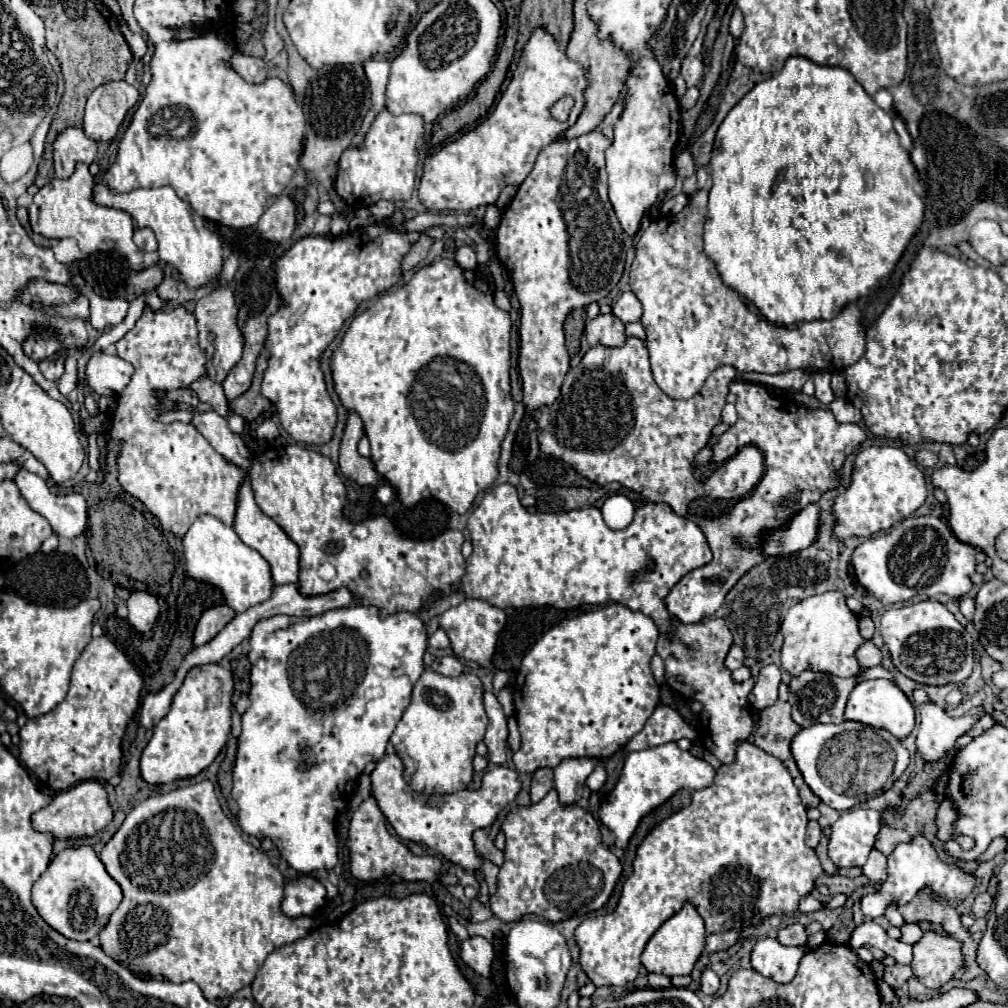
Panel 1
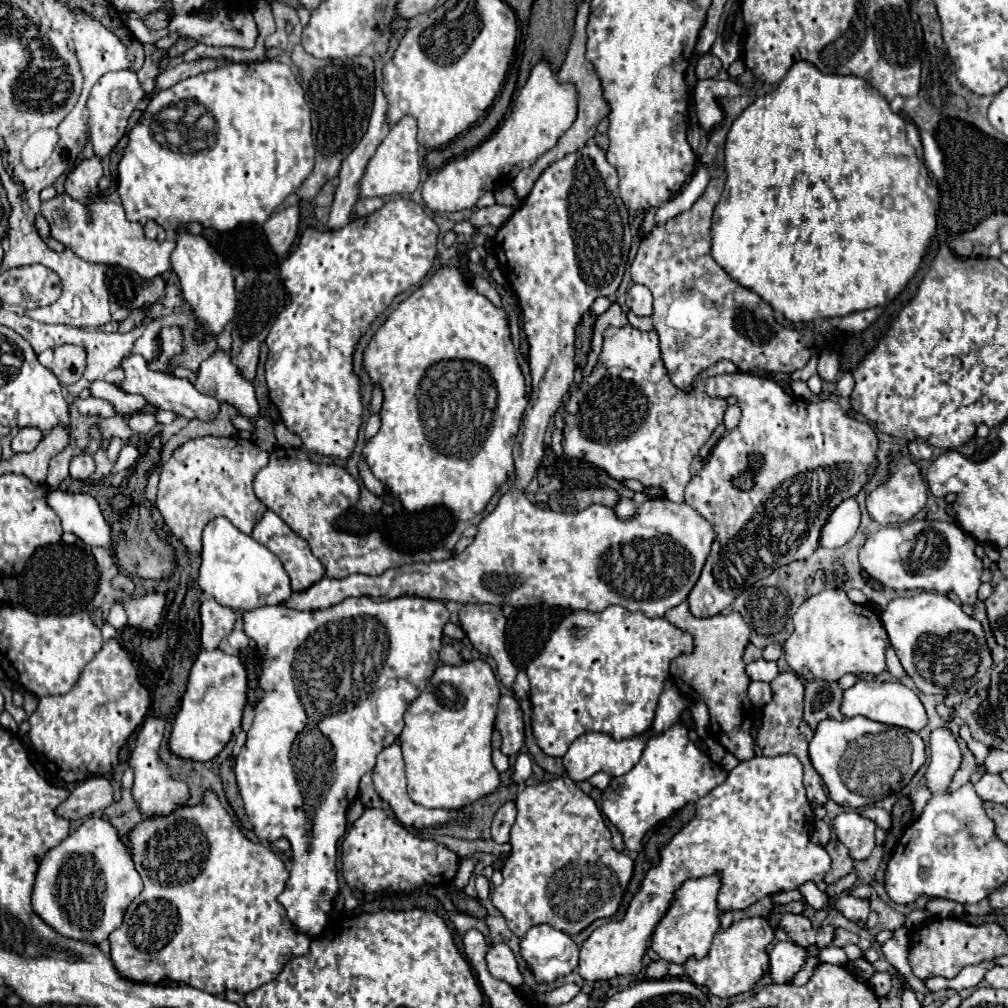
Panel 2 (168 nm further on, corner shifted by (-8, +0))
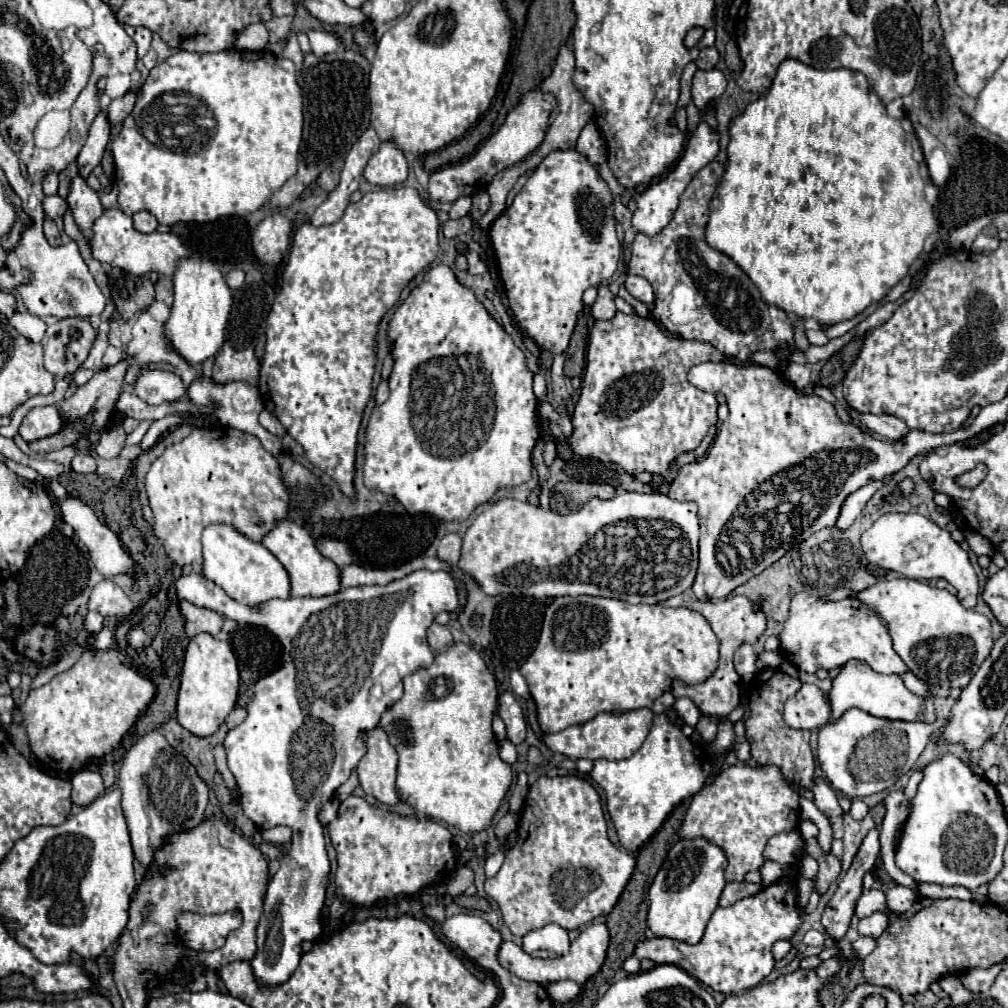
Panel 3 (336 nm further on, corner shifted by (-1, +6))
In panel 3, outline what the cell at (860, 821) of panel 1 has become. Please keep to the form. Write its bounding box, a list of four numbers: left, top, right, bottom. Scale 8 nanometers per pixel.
[811,777,843,817]

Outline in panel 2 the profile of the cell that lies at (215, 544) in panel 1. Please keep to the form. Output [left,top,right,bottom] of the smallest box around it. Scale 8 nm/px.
[198,517,292,611]

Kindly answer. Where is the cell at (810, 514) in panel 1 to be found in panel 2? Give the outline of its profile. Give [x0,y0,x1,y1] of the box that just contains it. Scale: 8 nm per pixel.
[820,497,860,547]

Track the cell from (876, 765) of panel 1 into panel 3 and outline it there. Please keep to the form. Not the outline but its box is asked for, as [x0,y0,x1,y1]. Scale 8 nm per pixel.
[817,709,937,799]

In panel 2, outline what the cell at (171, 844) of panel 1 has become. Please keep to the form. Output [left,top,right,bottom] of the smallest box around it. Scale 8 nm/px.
[110,791,310,995]

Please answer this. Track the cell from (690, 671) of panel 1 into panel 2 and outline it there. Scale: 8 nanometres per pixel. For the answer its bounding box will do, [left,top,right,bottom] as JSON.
[664,603,754,761]

